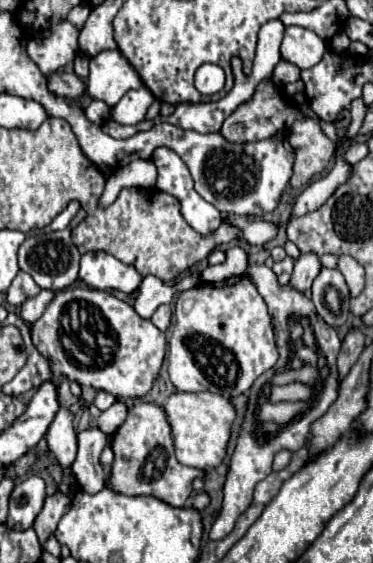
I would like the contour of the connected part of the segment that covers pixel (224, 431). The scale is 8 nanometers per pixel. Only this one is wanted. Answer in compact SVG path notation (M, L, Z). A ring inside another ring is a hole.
M178 391L168 399L164 409L172 423L176 457L180 459L180 463L196 469L214 469L224 461L226 447L232 435L232 425L236 419L236 409L230 399L210 391L200 391L200 393Z

